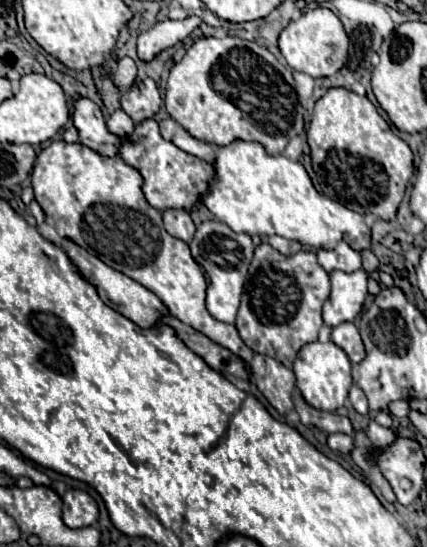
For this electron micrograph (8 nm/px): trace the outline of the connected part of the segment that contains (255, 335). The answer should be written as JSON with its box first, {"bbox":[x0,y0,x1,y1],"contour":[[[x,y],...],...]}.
{"bbox":[235,243,329,367],"contour":[[[261,243],[255,249],[255,257],[249,267],[235,327],[245,345],[255,353],[273,355],[273,359],[285,363],[285,367],[291,367],[299,349],[317,341],[323,325],[321,307],[327,297],[329,275],[317,263],[315,251],[299,251],[285,257],[269,243]]]}

